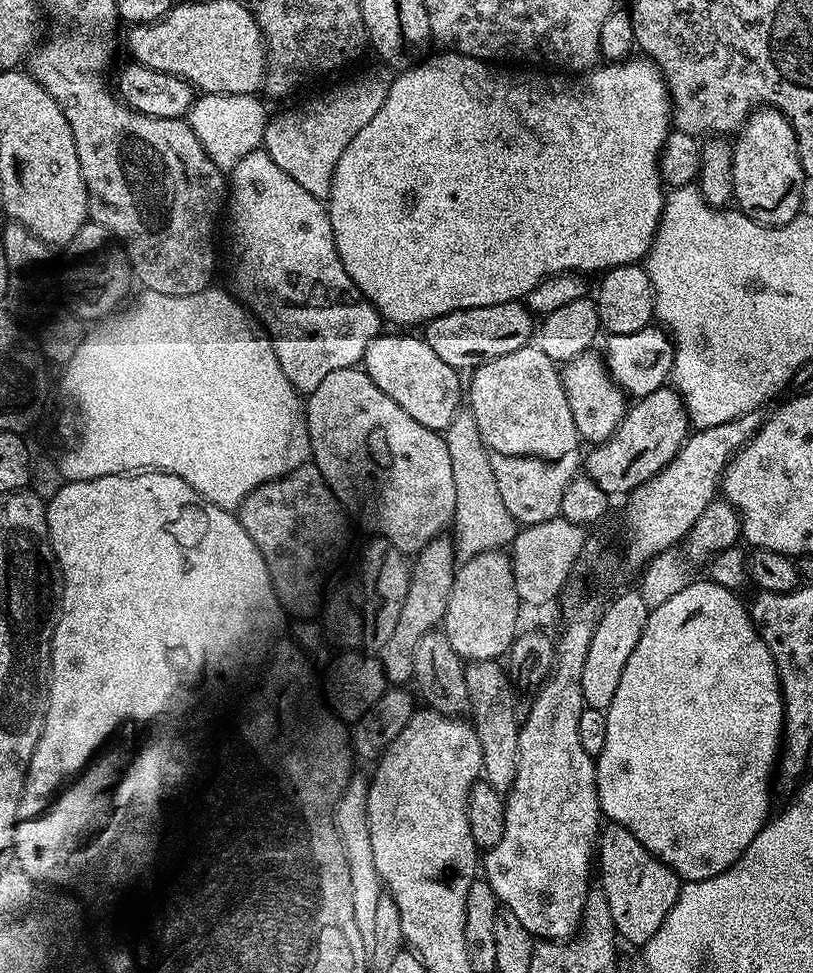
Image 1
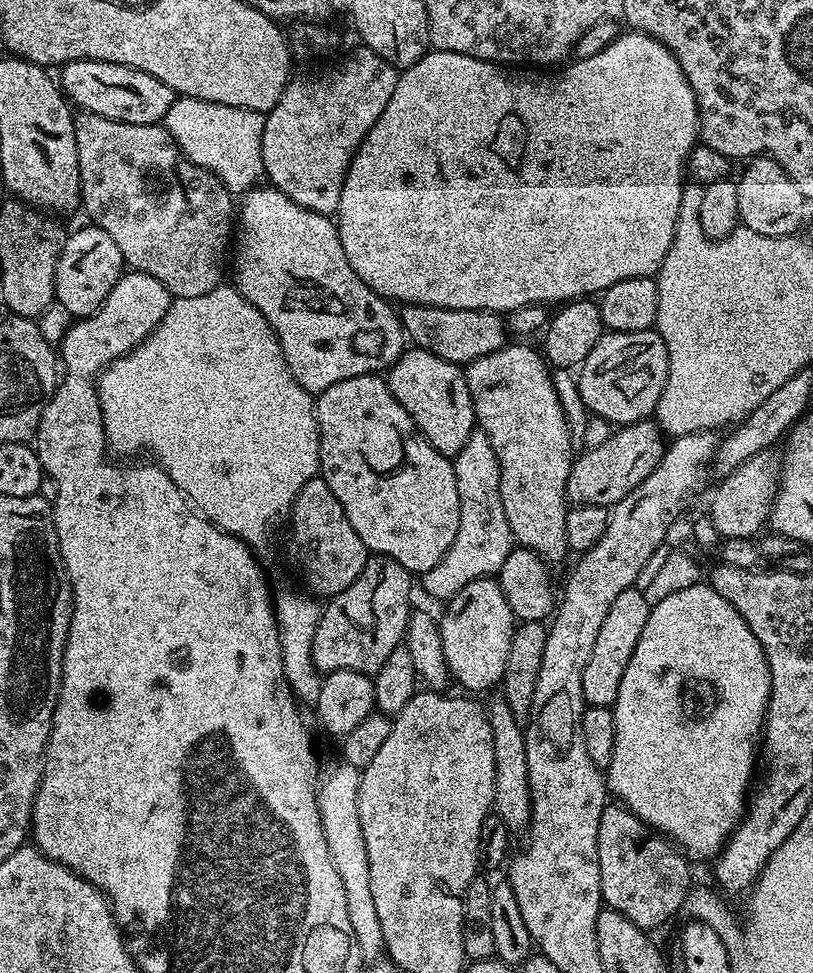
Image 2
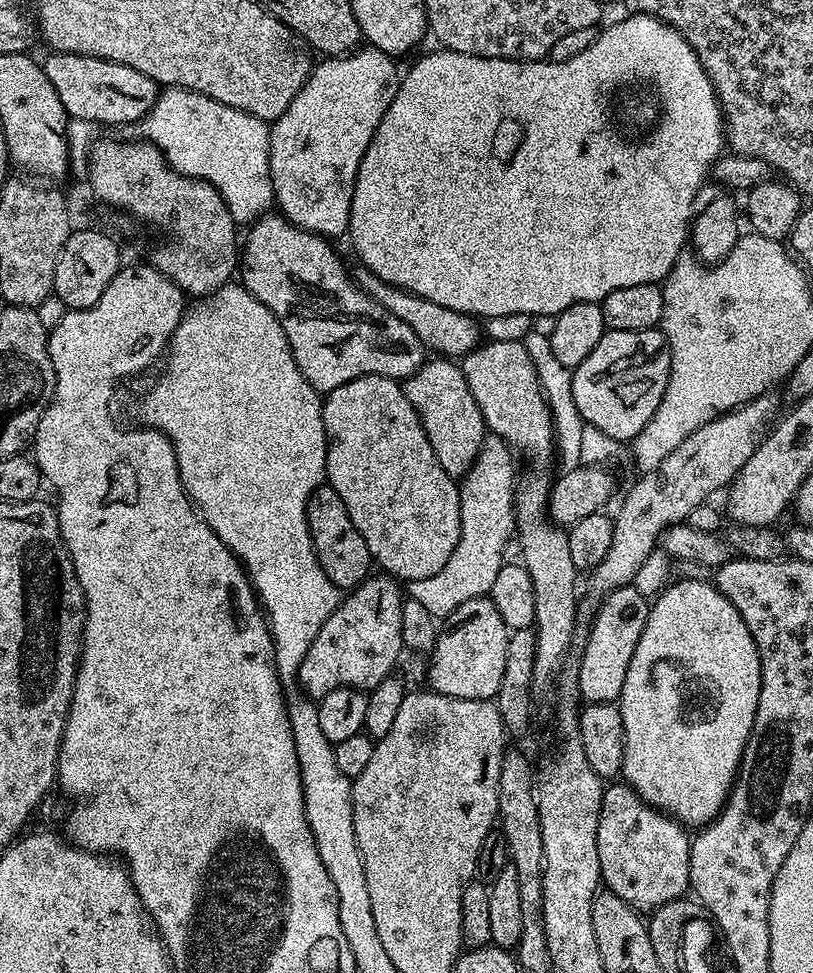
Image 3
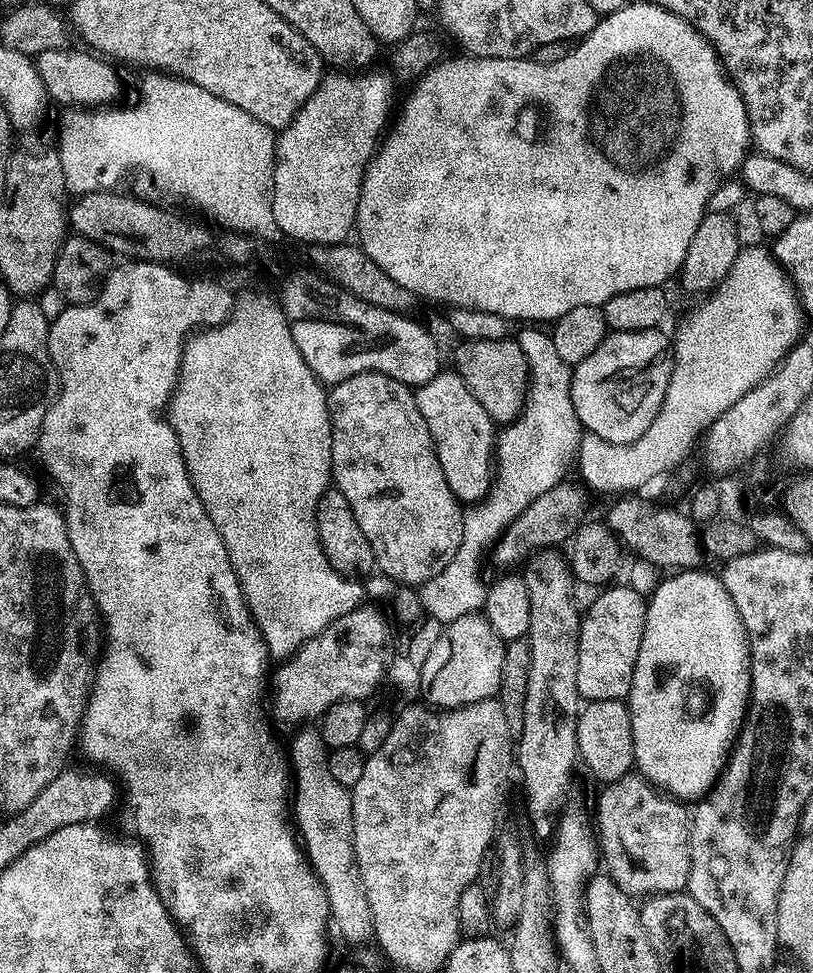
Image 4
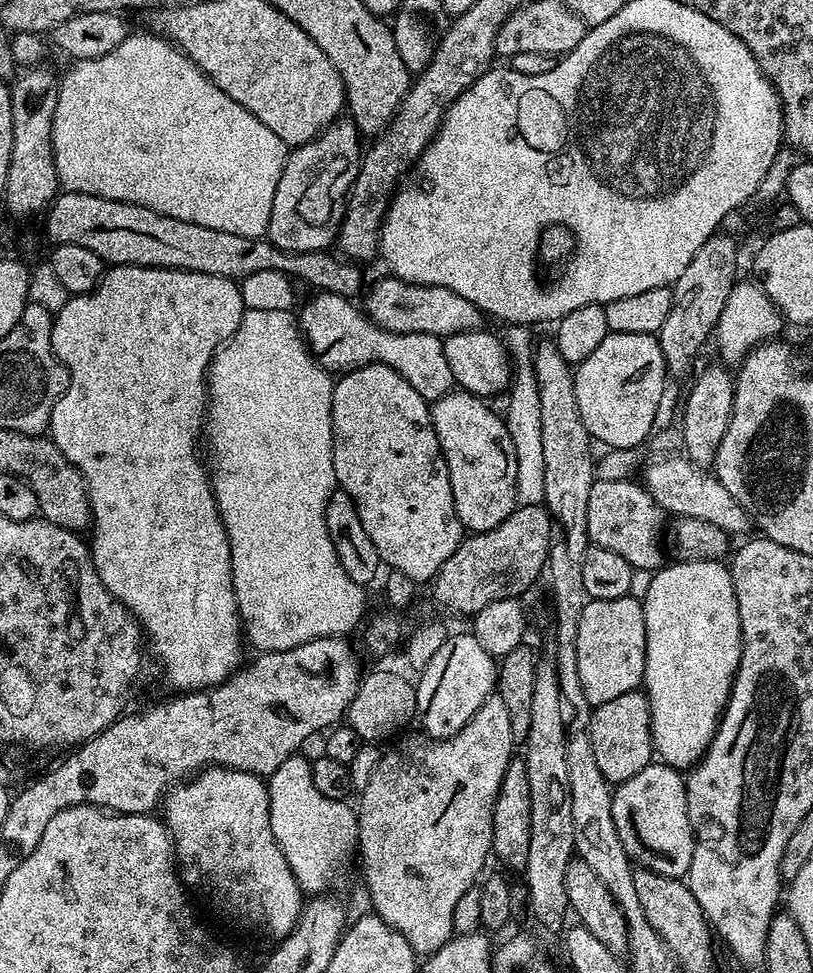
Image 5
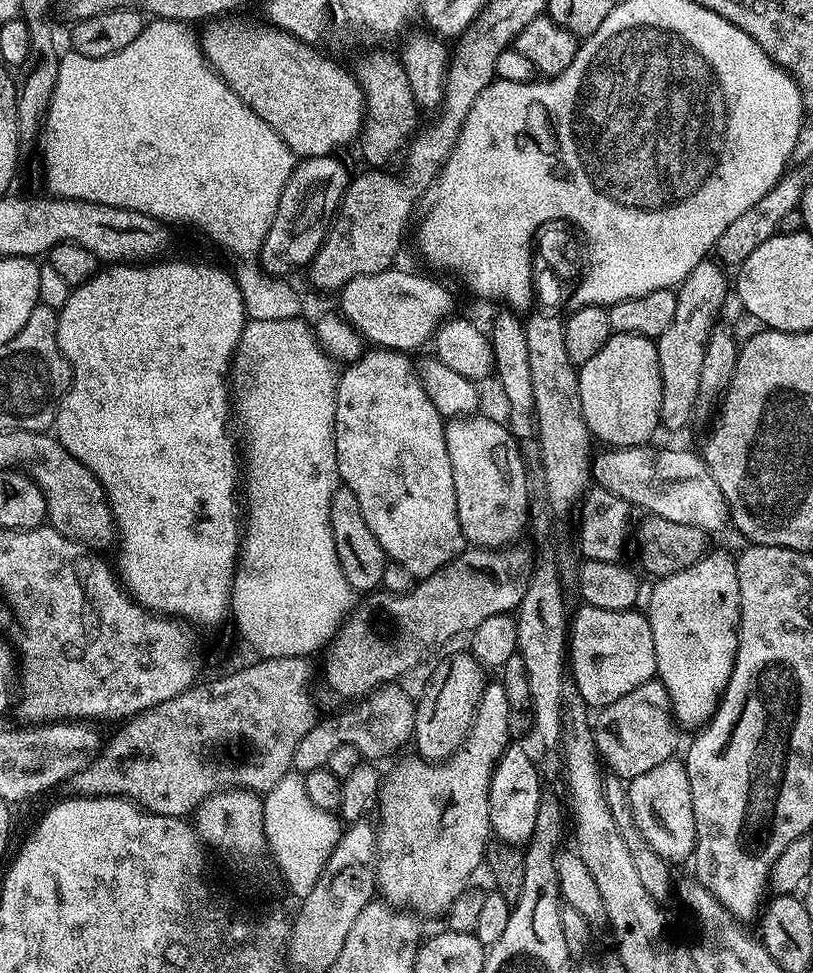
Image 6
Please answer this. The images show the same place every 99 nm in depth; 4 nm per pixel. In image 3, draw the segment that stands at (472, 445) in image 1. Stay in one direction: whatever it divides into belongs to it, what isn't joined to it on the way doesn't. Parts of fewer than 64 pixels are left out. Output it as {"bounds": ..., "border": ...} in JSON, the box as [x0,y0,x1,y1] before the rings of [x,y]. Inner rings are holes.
{"bounds":[406,434,518,618],"border":[[[491,434],[485,435],[482,446],[478,450],[478,458],[472,464],[472,468],[462,478],[460,489],[460,537],[458,546],[454,546],[454,554],[450,554],[450,562],[438,570],[438,574],[430,574],[430,578],[413,580],[407,585],[406,592],[411,600],[426,606],[430,614],[437,618],[446,618],[462,602],[470,598],[488,596],[494,586],[494,578],[498,578],[498,570],[506,563],[506,556],[503,556],[504,547],[508,539],[513,539],[516,527],[516,505],[514,497],[516,494],[516,482],[518,479],[518,468],[512,465],[514,453],[508,447],[508,443],[501,436]]]}

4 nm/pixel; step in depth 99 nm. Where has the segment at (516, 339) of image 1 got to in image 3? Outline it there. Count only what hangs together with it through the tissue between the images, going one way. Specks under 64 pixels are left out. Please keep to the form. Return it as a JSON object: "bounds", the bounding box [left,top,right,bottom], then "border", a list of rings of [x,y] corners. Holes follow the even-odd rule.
{"bounds":[354,266,482,358],"border":[[[363,266],[357,267],[357,272],[354,272],[354,279],[356,281],[356,284],[360,287],[362,291],[366,295],[368,295],[370,298],[374,298],[377,300],[377,302],[386,310],[390,310],[394,314],[394,318],[402,318],[402,322],[406,322],[406,326],[410,326],[410,330],[414,330],[414,334],[418,334],[418,338],[423,342],[425,349],[429,353],[435,354],[437,357],[440,358],[463,358],[468,355],[468,353],[473,352],[474,349],[478,347],[478,345],[481,343],[482,340],[482,328],[480,325],[480,328],[478,325],[477,317],[474,316],[467,316],[464,312],[459,312],[458,310],[450,310],[446,306],[438,306],[438,302],[430,302],[426,298],[422,298],[421,296],[416,296],[413,292],[406,292],[403,290],[397,290],[392,287],[391,284],[384,284],[382,282],[382,278],[378,278],[373,272],[371,272],[368,268],[365,268]]]}

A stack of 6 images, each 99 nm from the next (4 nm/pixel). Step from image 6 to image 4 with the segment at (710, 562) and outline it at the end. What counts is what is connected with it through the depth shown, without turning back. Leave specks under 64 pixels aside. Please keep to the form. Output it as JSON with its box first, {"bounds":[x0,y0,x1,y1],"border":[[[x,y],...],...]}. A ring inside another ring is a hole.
{"bounds":[626,571,752,802],"border":[[[677,571],[675,574],[669,575],[672,576],[669,580],[662,581],[653,590],[652,596],[650,592],[642,646],[638,646],[638,662],[634,666],[634,678],[626,697],[626,703],[632,715],[634,754],[636,755],[635,767],[638,769],[639,775],[647,778],[653,785],[659,786],[661,789],[669,788],[669,790],[664,790],[667,790],[675,799],[681,802],[699,800],[719,780],[721,772],[724,771],[724,765],[728,763],[732,745],[735,744],[736,737],[740,735],[740,730],[744,727],[744,718],[748,715],[748,695],[752,689],[750,646],[748,645],[746,626],[742,626],[742,618],[738,614],[738,606],[734,606],[734,598],[730,598],[723,579],[717,573],[715,576],[712,572],[704,571]]]}

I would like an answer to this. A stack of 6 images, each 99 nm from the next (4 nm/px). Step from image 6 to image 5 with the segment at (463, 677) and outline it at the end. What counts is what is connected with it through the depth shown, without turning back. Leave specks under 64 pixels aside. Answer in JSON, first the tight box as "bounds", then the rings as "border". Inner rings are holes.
{"bounds":[415,630,497,740],"border":[[[464,630],[457,634],[449,635],[442,646],[432,658],[429,664],[422,668],[420,680],[415,681],[417,708],[415,715],[422,727],[423,735],[434,740],[448,740],[493,695],[496,686],[497,661],[478,642],[471,631]]]}

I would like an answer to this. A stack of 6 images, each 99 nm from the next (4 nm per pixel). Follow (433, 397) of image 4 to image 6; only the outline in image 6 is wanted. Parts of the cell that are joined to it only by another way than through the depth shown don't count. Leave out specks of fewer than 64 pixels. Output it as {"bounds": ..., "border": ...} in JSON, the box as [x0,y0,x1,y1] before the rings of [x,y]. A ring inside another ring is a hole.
{"bounds":[445,414,529,549],"border":[[[473,414],[445,423],[446,450],[454,470],[454,490],[458,502],[458,522],[469,545],[503,549],[525,531],[528,523],[529,469],[524,469],[521,445],[508,431],[507,423]]]}

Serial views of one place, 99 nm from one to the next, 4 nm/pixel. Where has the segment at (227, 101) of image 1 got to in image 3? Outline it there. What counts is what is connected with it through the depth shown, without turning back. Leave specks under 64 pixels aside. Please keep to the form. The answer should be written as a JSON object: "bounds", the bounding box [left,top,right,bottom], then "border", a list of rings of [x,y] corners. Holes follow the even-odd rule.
{"bounds":[139,87,273,226],"border":[[[165,87],[156,97],[156,104],[143,120],[139,121],[143,139],[164,153],[168,163],[184,176],[194,176],[213,184],[222,194],[237,225],[248,226],[260,219],[273,207],[272,179],[270,178],[269,125],[256,116],[226,106],[209,96],[193,92],[191,88]]]}

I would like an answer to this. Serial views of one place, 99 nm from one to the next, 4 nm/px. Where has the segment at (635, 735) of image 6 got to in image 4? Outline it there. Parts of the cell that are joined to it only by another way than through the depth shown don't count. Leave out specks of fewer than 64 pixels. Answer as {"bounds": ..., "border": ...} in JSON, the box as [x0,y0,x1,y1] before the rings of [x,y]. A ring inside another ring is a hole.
{"bounds":[576,700,636,785],"border":[[[589,700],[581,707],[576,720],[576,751],[581,765],[588,767],[588,772],[601,785],[613,784],[618,778],[629,775],[636,763],[634,754],[634,730],[632,715],[624,700]]]}

